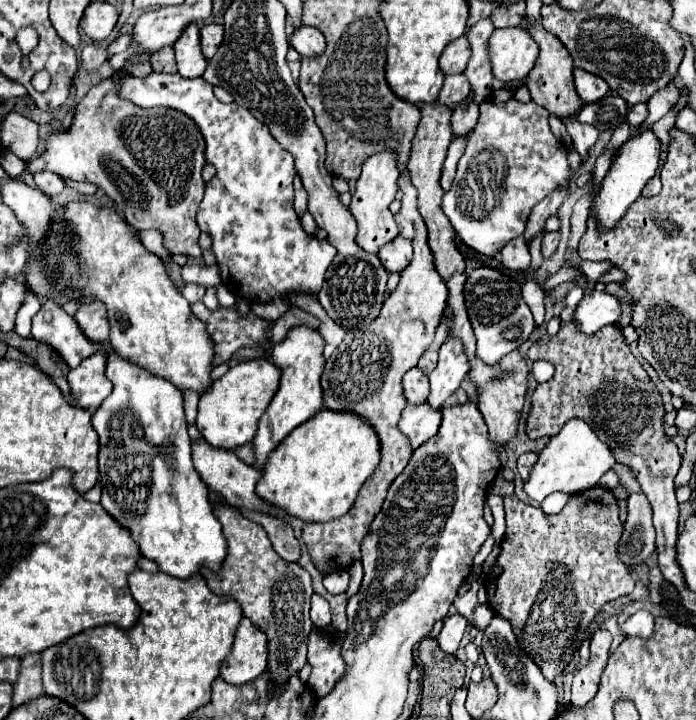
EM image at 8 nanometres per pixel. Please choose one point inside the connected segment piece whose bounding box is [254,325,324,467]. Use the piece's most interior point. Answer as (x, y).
(299, 355)

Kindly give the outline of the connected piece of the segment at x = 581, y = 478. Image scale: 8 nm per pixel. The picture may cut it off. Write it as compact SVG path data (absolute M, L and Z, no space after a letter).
M572 419L538 453L538 461L532 467L528 479L524 481L524 491L538 503L542 503L550 493L556 493L556 491L576 495L580 491L596 487L598 479L606 471L610 471L614 463L616 461L612 451L596 437L596 433L582 419Z

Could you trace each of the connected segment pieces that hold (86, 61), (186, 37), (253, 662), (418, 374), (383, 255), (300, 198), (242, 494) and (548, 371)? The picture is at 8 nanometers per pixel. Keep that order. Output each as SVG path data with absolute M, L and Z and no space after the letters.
M86 45L82 49L82 67L90 73L90 71L96 71L104 61L108 59L108 53L104 47L98 47L98 45Z
M190 23L188 29L182 31L178 43L174 45L176 61L178 61L178 73L182 77L202 77L206 69L206 59L200 51L200 31L196 23Z
M242 617L232 651L220 665L220 677L232 685L244 685L266 671L268 663L268 639L262 631L256 631L252 623Z
M418 367L410 369L404 375L402 387L404 387L404 399L412 405L420 405L420 403L424 403L424 399L428 399L428 393L430 393L428 375L422 373Z
M398 235L396 239L392 239L392 243L386 243L378 251L378 257L380 257L380 261L382 261L382 265L386 267L388 273L402 271L410 263L410 259L412 259L410 239L404 239L402 235Z
M296 177L294 179L294 207L296 207L300 217L306 213L306 203L308 203L308 195L300 183L300 177Z
M194 439L192 441L192 461L194 461L194 469L200 473L202 481L212 489L212 491L218 491L222 497L226 497L228 503L232 505L238 505L238 507L244 507L244 509L252 509L252 511L268 511L270 505L264 503L254 487L260 479L260 471L256 471L254 467L246 465L244 461L240 461L234 451L226 451L226 449L214 449L210 445L206 445L206 441L202 439Z
M536 361L534 367L532 367L532 375L534 375L534 379L536 379L538 383L544 383L544 381L552 379L554 367L552 367L552 363L548 363L548 361Z

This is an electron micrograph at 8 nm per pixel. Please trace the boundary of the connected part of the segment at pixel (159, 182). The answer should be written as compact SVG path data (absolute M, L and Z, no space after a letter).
M104 79L94 85L88 95L76 105L74 119L68 131L52 133L46 139L44 151L28 165L33 175L38 171L52 171L62 179L90 181L106 191L106 195L122 211L124 219L138 229L158 229L164 235L164 245L170 253L184 253L192 259L200 259L200 227L196 223L196 211L204 195L202 167L204 137L192 119L176 109L140 109L130 101L116 95L114 79Z

